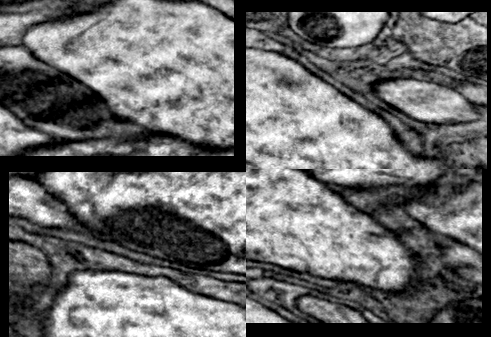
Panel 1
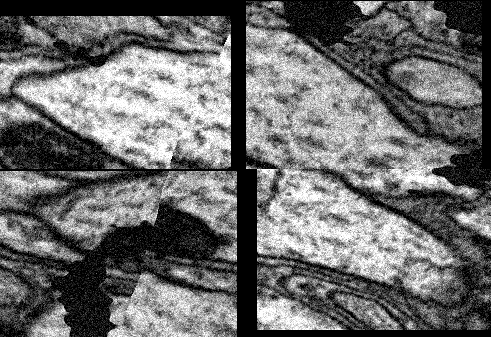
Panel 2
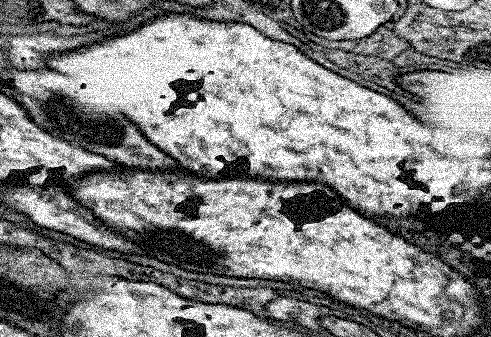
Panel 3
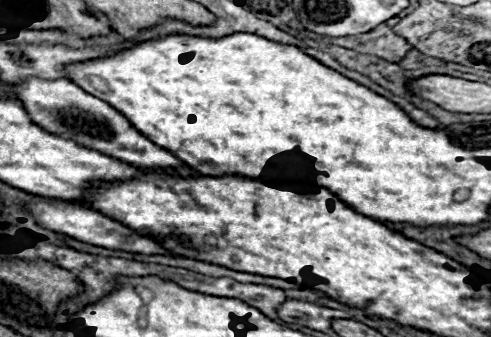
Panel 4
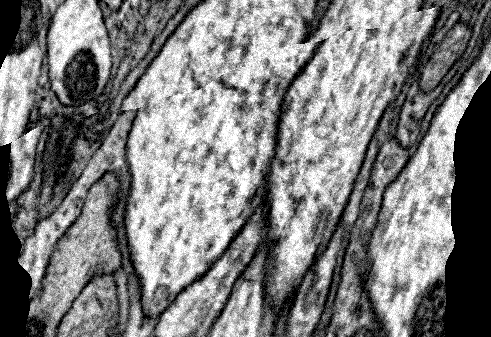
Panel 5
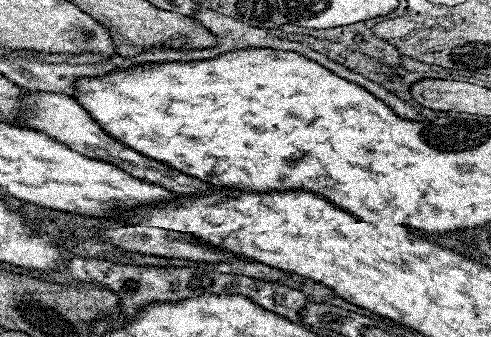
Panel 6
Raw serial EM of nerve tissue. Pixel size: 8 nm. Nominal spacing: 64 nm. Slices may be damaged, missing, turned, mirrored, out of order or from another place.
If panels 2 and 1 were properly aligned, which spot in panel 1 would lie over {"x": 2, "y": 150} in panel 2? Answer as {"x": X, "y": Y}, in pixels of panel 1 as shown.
{"x": 14, "y": 98}

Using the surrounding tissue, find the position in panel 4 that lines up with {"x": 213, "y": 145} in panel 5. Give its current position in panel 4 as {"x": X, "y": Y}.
{"x": 260, "y": 123}

